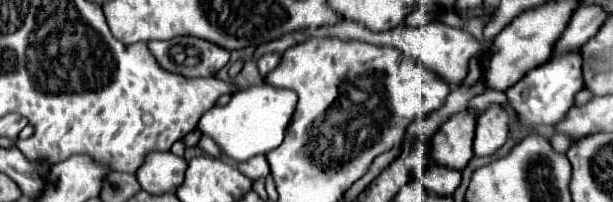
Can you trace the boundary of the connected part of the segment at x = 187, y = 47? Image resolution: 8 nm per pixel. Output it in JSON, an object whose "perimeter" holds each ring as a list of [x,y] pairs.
{"perimeter":[[[198,37],[150,41],[148,49],[162,69],[184,77],[212,77],[230,61],[230,51]]]}

